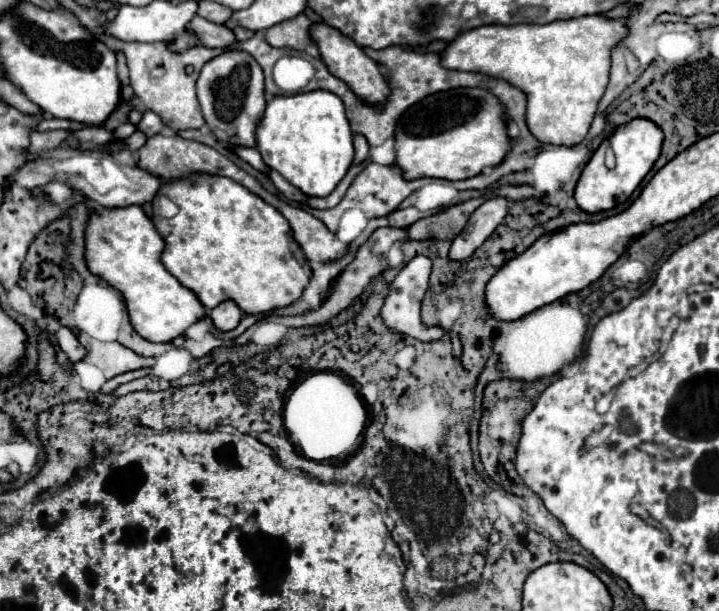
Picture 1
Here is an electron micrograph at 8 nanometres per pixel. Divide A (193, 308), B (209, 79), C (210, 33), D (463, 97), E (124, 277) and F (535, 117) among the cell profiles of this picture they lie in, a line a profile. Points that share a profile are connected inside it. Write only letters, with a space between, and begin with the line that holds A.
A E
B
C
D
F

